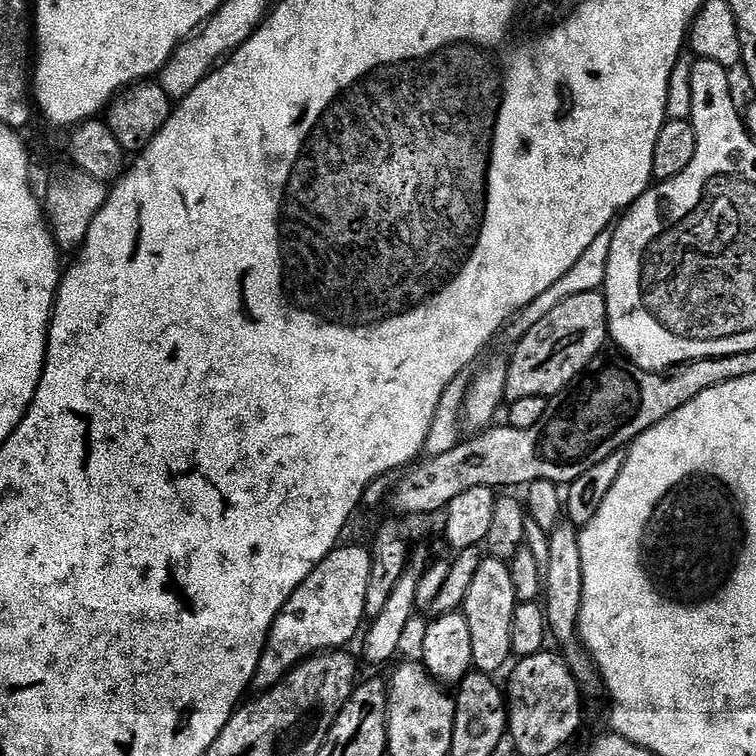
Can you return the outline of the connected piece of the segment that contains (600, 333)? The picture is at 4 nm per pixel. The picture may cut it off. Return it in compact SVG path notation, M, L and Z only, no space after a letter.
M603 291L574 294L566 298L560 306L555 306L556 312L570 312L564 316L570 318L556 318L556 328L560 322L566 322L566 328L574 328L570 336L558 346L558 350L552 354L550 362L544 364L540 370L534 368L522 368L520 372L508 371L508 391L506 393L509 401L524 398L538 398L539 396L555 398L559 392L564 392L584 371L588 363L599 354L610 340L608 304L604 301Z

